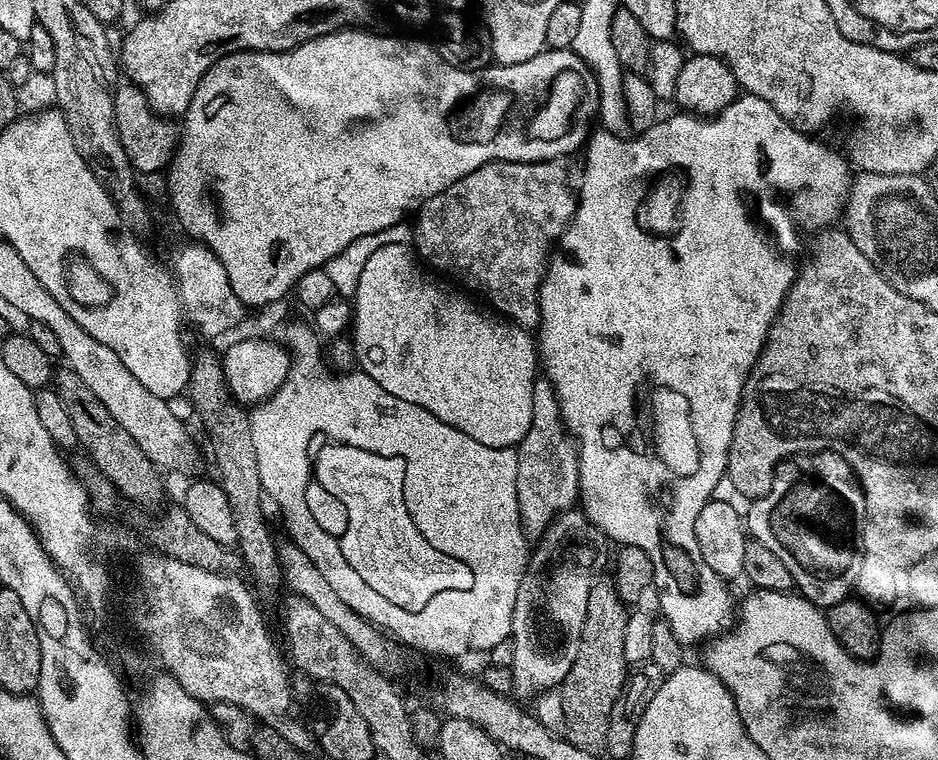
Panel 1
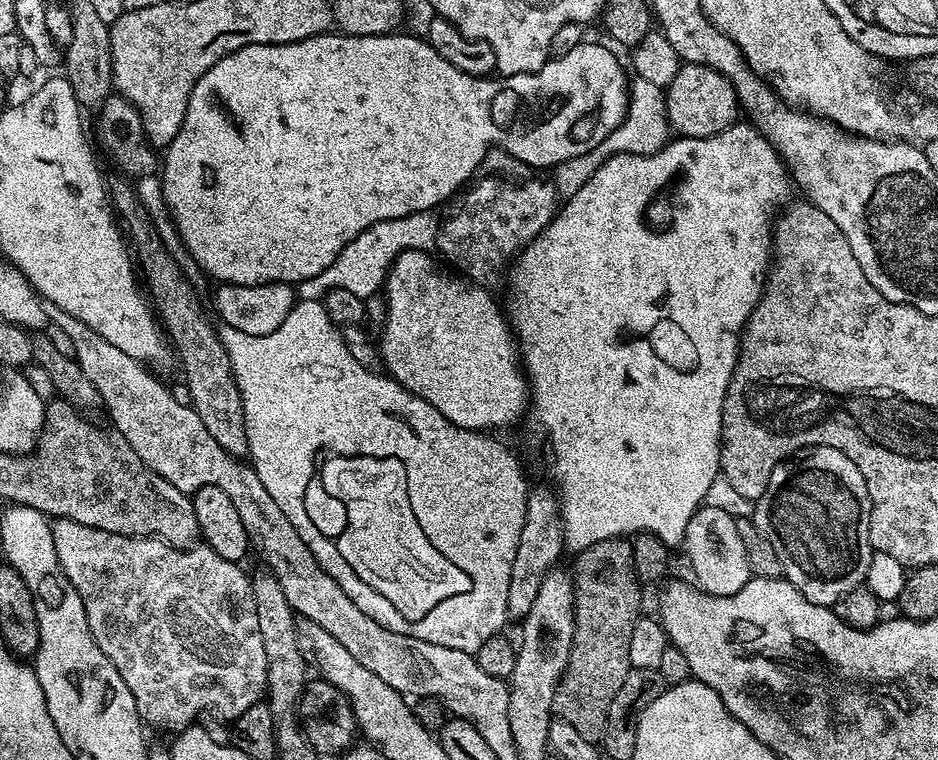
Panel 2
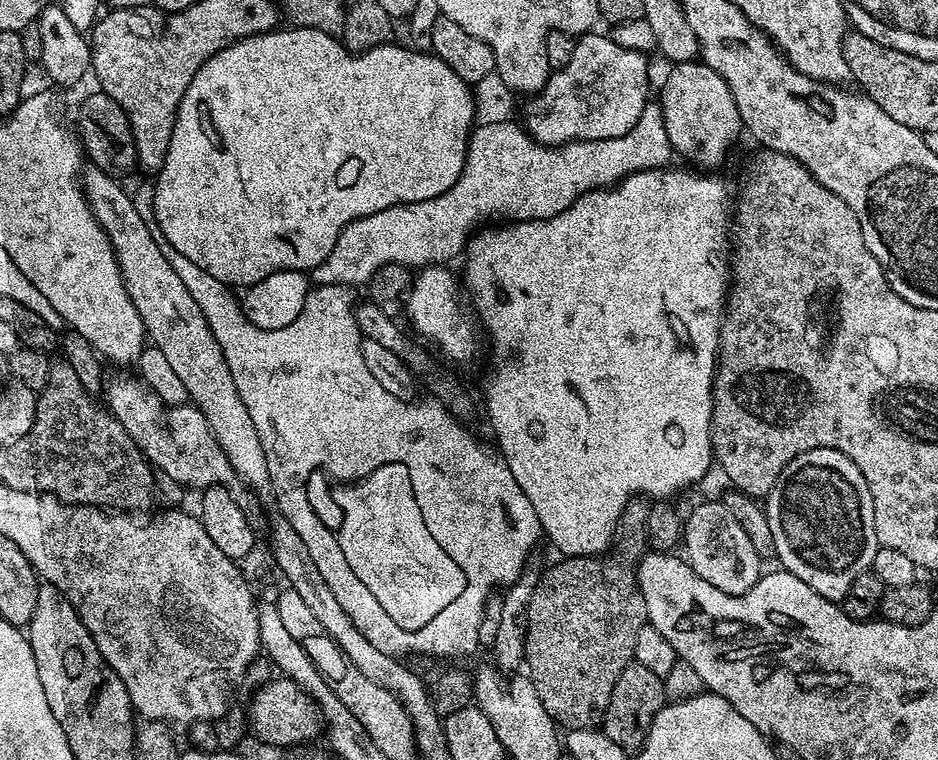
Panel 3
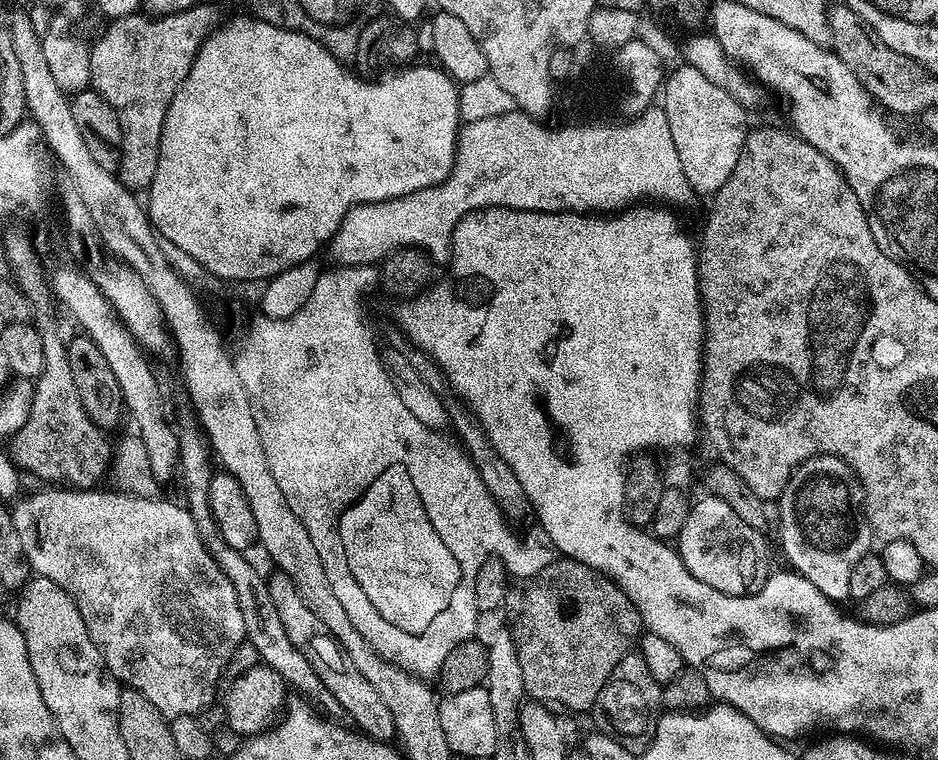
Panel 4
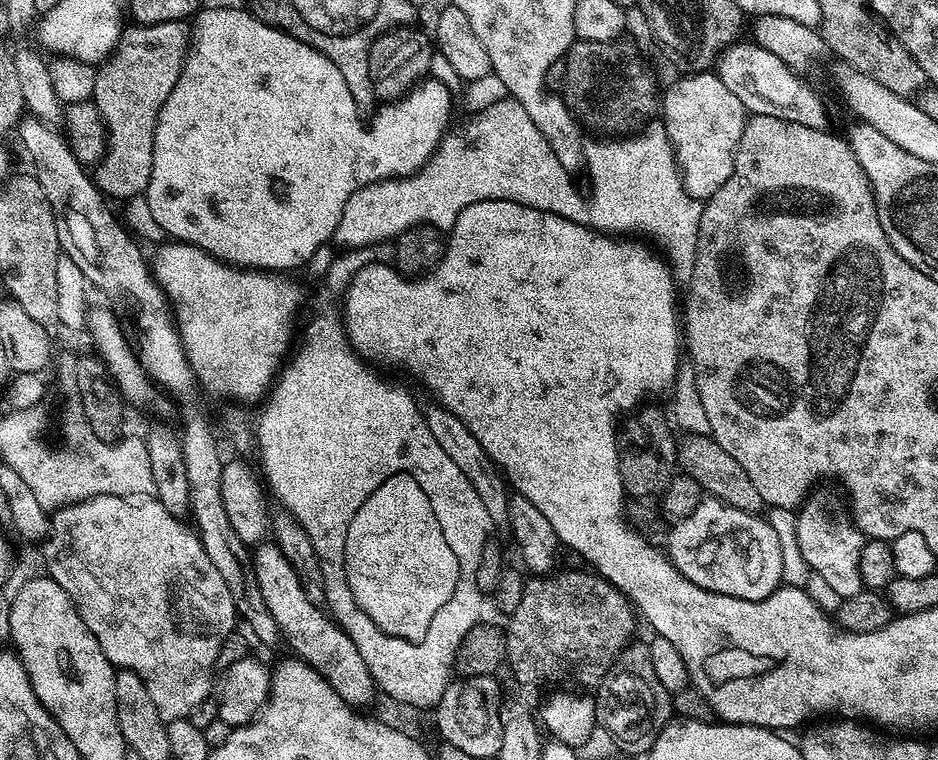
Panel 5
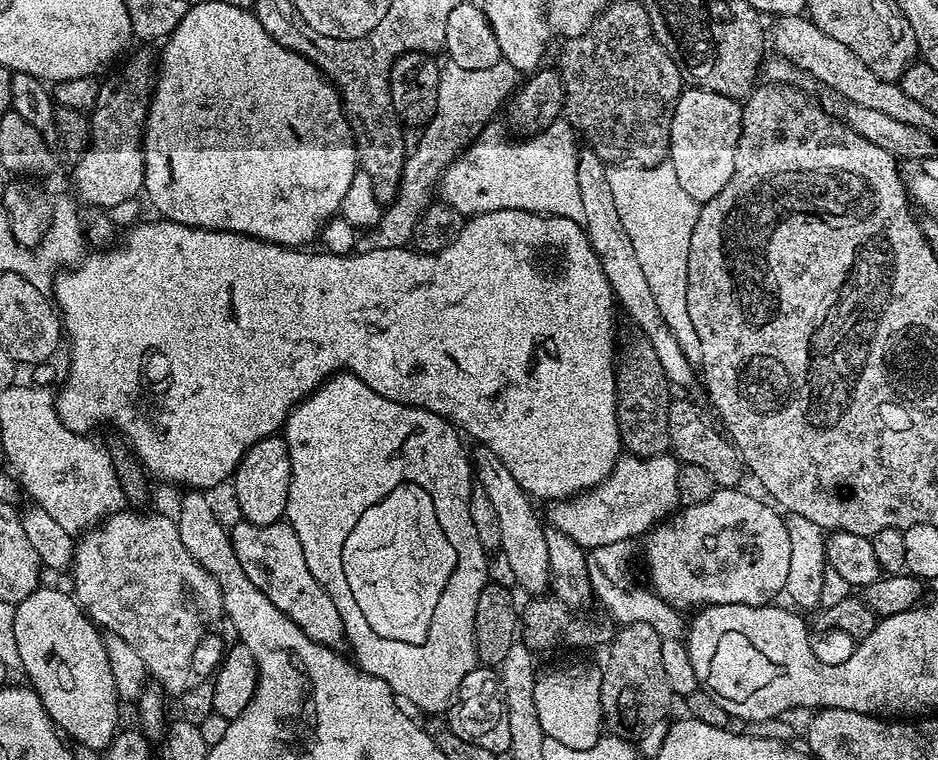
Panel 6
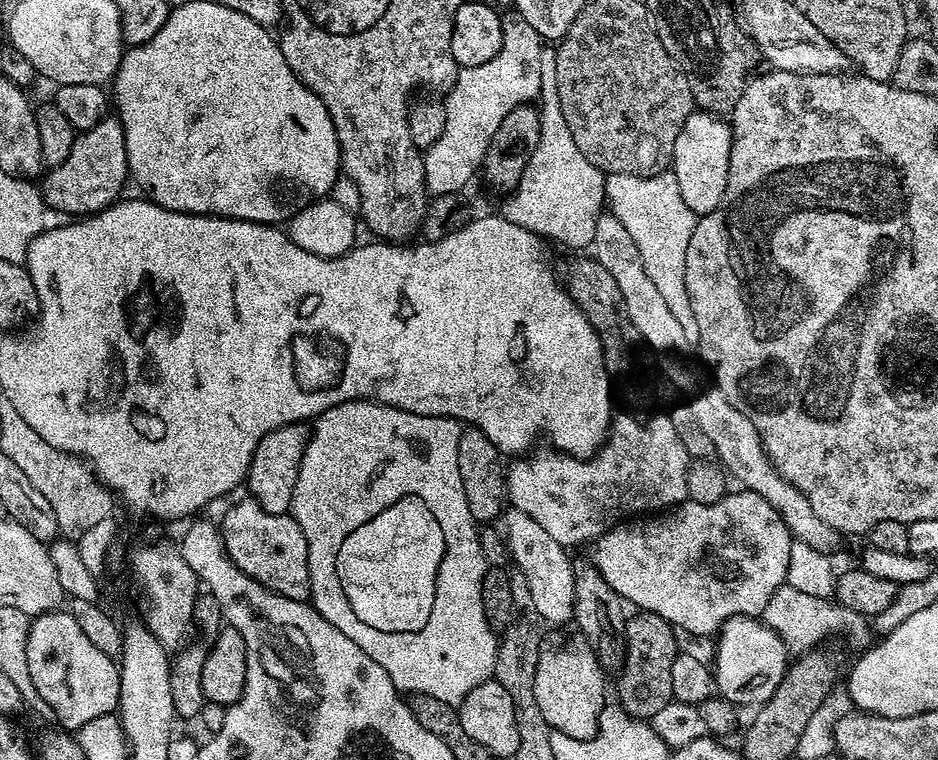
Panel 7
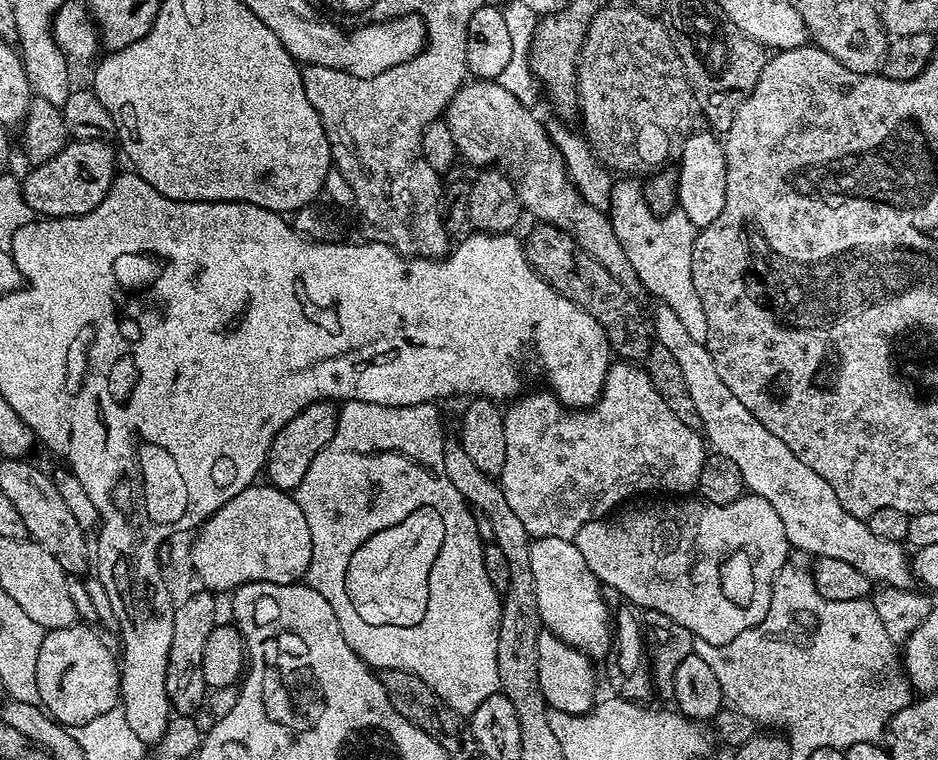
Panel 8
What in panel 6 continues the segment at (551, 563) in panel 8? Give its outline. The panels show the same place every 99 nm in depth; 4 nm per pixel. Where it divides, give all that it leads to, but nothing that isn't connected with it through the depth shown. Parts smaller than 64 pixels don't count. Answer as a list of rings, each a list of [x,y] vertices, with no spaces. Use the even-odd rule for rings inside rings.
[[[483,446],[473,447],[470,452],[470,463],[474,469],[474,478],[479,491],[484,492],[494,506],[499,519],[501,544],[499,551],[512,571],[512,576],[525,588],[528,594],[544,594],[550,588],[550,556],[546,554],[545,527],[532,509],[533,501],[527,492],[514,482],[514,474],[502,466],[502,462],[494,454],[494,450]]]

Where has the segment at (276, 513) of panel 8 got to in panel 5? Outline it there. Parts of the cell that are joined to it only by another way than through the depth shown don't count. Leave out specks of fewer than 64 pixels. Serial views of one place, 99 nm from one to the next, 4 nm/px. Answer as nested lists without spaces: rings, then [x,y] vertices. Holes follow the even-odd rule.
[[[275,542],[255,545],[250,565],[262,592],[262,599],[266,602],[266,610],[270,610],[277,629],[283,635],[284,632],[288,635],[288,644],[296,651],[293,653],[323,674],[347,704],[364,706],[360,704],[370,701],[372,695],[377,695],[376,683],[372,681],[366,662],[362,662],[362,654],[358,654],[358,646],[354,646],[344,629],[323,607],[320,609],[308,597],[304,589],[307,588],[305,581],[301,580],[279,545]]]

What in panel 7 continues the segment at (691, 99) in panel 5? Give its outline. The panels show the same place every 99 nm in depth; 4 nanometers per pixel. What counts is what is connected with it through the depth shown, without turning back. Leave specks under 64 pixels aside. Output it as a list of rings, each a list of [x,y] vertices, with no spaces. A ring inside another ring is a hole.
[[[693,110],[686,122],[682,122],[672,147],[670,170],[676,176],[678,190],[686,206],[690,206],[697,217],[706,215],[718,206],[718,202],[722,202],[730,170],[731,149],[732,130],[727,119],[703,110]]]

